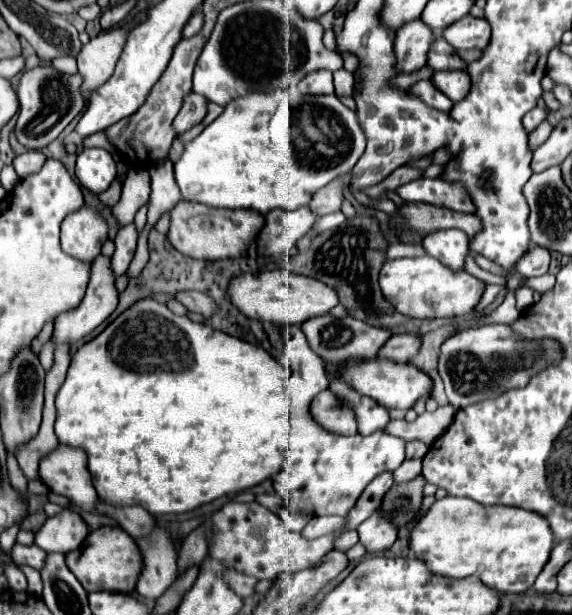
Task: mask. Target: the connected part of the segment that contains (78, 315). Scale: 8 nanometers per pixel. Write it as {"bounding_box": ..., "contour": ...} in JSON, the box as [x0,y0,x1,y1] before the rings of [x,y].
{"bounding_box":[52,255,118,345],"contour":[[[98,255],[94,261],[92,261],[92,275],[90,275],[90,283],[88,283],[88,289],[86,289],[86,295],[82,299],[82,303],[74,309],[74,311],[66,311],[62,315],[56,317],[54,321],[54,331],[52,331],[52,341],[54,345],[62,345],[62,343],[76,343],[80,339],[84,339],[88,333],[92,333],[102,321],[108,319],[108,315],[116,309],[118,305],[118,291],[114,289],[114,277],[112,277],[112,271],[110,271],[110,259],[108,257],[102,257]]]}

